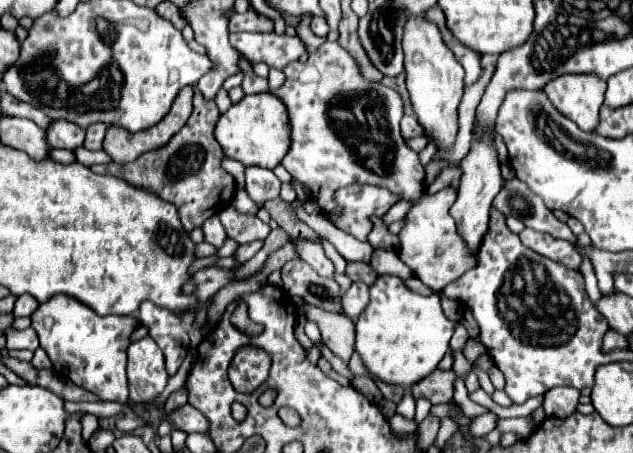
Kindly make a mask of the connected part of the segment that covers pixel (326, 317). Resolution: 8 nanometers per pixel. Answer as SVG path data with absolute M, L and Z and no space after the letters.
M303 303L303 307L307 309L307 319L313 319L319 323L323 343L343 363L349 363L353 355L353 343L355 343L355 323L343 313L321 311L319 307L311 307L307 303Z

